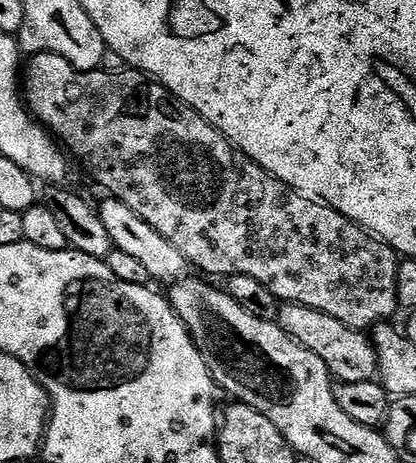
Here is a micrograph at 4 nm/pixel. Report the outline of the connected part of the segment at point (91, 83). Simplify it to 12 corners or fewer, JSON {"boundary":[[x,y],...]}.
{"boundary":[[33,53],[22,97],[209,278],[361,331],[398,254],[140,70]]}

